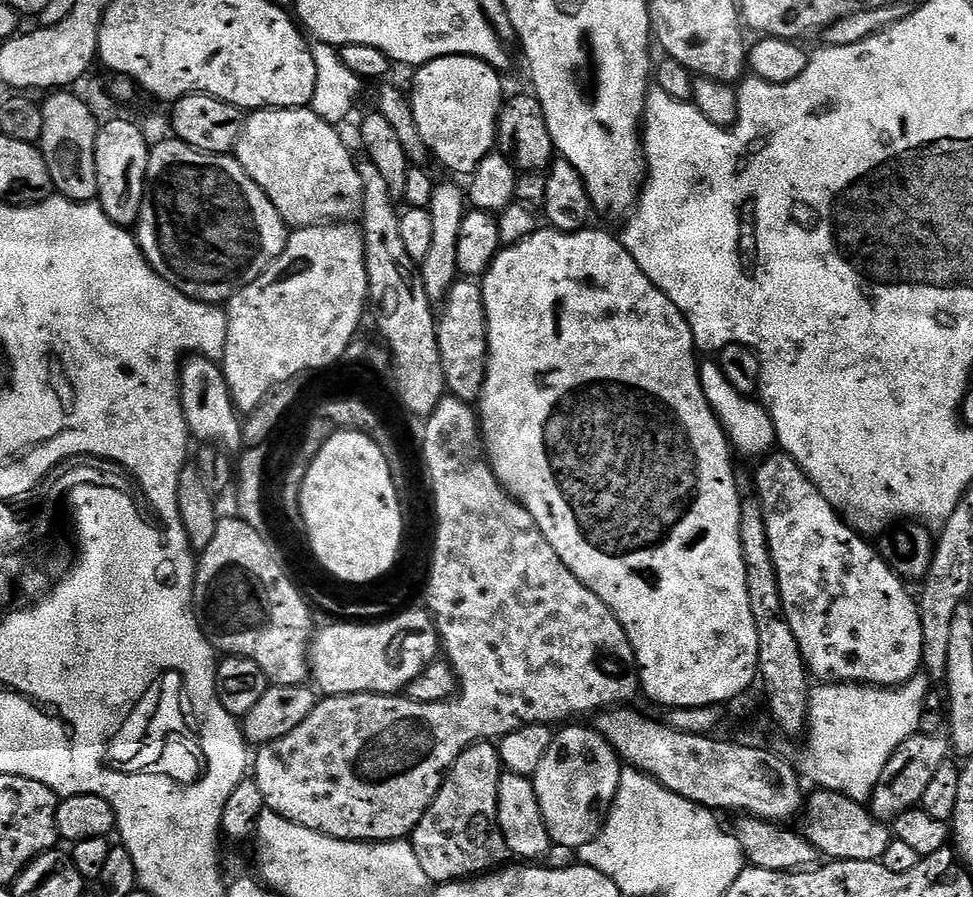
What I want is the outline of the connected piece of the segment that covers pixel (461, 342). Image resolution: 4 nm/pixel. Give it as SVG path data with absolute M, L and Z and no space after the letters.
M472 278L457 279L448 292L443 308L444 313L440 312L438 316L436 332L445 386L451 395L462 402L475 405L484 390L484 375L488 365L488 327L483 287Z

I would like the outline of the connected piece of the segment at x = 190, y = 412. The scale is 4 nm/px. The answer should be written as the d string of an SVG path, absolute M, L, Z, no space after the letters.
M192 354L180 365L180 405L184 421L189 433L195 439L197 436L197 441L219 444L229 453L236 454L242 448L242 420L232 402L232 391L228 389L223 367L212 360L215 359L208 354Z

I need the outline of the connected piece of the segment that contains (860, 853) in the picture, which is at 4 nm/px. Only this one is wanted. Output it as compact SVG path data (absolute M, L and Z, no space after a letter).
M816 790L812 797L807 797L806 803L802 808L804 816L803 835L807 837L809 843L816 847L817 853L828 860L853 860L862 862L863 860L878 860L882 854L886 854L886 846L894 839L889 825L885 821L877 820L871 811L863 803L854 801L851 797L838 792Z

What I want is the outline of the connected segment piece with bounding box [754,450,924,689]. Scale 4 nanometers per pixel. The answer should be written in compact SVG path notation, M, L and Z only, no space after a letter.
M776 450L759 464L754 487L764 512L770 558L778 574L786 622L790 622L790 630L798 638L798 650L802 650L809 677L821 685L856 684L879 689L899 689L914 679L924 663L924 643L920 606L917 597L908 593L909 585L832 507L792 456Z

